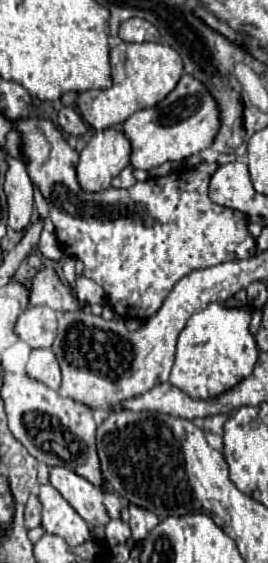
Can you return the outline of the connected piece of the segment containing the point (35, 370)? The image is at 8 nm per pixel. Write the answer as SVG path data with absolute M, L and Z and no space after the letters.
M33 349L27 361L27 375L35 381L45 383L51 389L59 389L61 369L55 353L51 349Z

